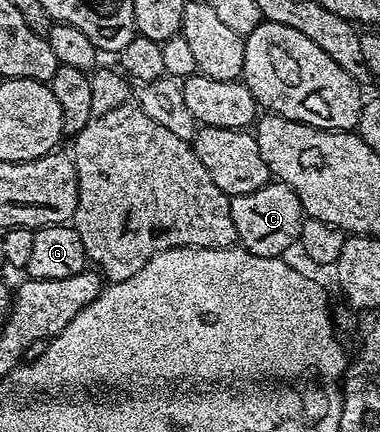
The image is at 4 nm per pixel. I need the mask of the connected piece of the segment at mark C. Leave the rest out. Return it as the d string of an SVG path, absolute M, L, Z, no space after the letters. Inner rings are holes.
M271 181L264 184L256 193L235 195L230 200L232 209L232 225L236 225L238 243L245 251L251 251L256 257L285 256L286 250L298 242L298 234L302 228L304 212L300 205L300 197L286 183Z

